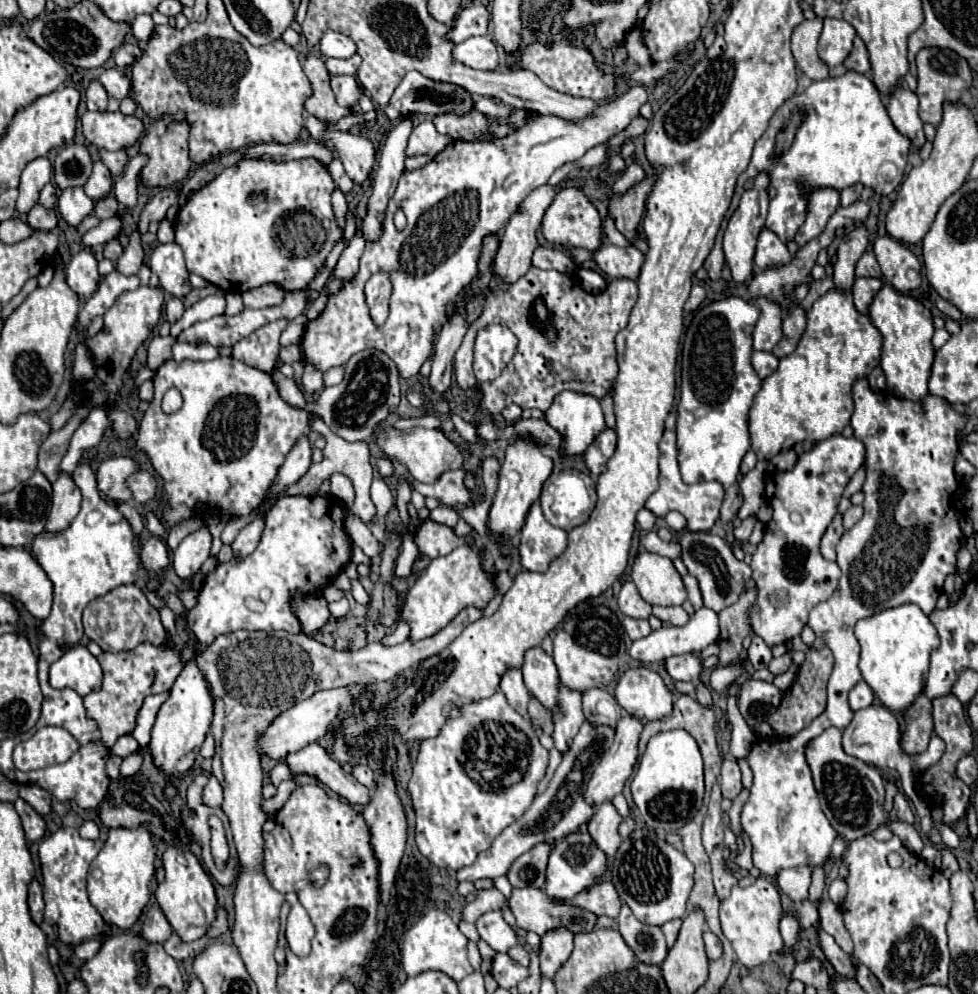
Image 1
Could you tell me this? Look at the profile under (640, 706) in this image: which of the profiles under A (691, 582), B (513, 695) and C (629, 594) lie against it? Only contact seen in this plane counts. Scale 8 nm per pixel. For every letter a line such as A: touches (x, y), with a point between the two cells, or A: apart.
A: apart
B: apart
C: apart

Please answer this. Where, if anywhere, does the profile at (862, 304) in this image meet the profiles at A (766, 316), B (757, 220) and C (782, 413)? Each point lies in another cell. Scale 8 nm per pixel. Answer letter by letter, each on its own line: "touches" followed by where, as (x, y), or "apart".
A: apart
B: apart
C: touches (856, 308)

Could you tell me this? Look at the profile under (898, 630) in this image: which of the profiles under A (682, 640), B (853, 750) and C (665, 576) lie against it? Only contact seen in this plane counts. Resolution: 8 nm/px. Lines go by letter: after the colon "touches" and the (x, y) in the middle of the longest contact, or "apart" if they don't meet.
A: apart
B: touches (887, 707)
C: apart

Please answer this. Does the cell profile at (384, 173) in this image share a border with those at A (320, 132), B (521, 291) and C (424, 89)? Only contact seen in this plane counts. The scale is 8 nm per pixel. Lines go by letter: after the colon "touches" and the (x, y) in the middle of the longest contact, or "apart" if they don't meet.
A: touches (375, 165)
B: apart
C: touches (401, 118)

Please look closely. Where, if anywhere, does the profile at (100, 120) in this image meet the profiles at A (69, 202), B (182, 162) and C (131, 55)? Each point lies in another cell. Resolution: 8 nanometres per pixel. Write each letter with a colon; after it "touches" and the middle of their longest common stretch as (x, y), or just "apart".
A: apart
B: touches (141, 139)
C: apart

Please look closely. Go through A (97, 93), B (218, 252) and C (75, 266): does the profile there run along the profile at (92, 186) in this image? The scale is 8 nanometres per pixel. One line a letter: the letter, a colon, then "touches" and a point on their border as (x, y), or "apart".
A: apart
B: apart
C: apart

